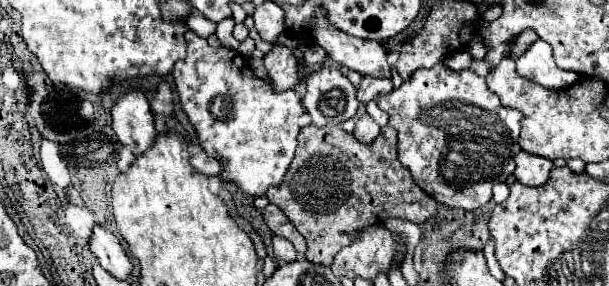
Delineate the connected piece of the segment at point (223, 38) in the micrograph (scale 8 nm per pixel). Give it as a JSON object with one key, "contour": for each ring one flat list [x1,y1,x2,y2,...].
{"contour":[[228,18,228,20,222,20,216,24,216,32,218,40,220,40,222,46,230,48,231,50,238,50,241,42,235,40,232,36,232,28,234,28,234,18]]}

